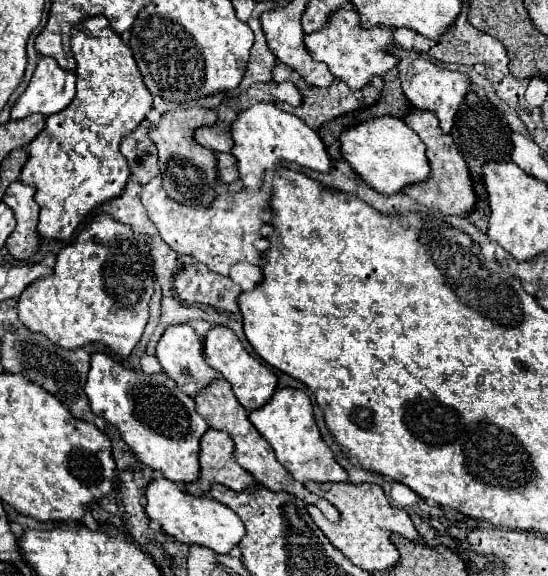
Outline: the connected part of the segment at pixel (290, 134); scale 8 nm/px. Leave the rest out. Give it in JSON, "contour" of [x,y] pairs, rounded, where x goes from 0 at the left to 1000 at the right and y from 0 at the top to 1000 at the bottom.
{"contour":[[[464,179],[460,186],[453,186],[423,214],[420,231],[427,245],[420,266],[427,269],[438,311],[453,328],[474,328],[482,293],[500,290],[507,280],[533,280],[584,300],[602,297],[602,273],[580,231],[566,224],[547,203],[515,193],[496,179]]]}

